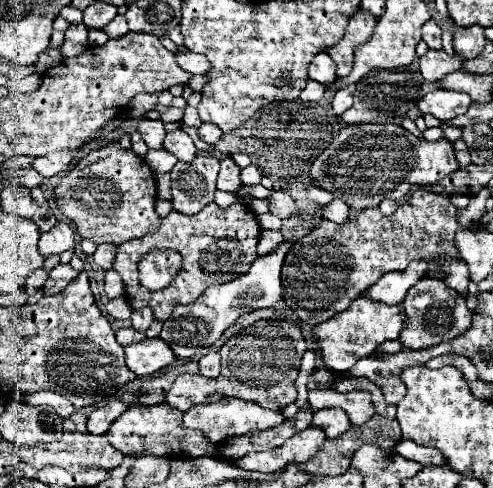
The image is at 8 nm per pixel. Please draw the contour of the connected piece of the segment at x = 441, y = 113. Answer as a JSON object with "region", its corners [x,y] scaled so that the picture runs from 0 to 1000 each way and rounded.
{"region":[[[884,182],[864,191],[844,215],[856,236],[880,236],[892,248],[909,248],[917,240],[929,240],[949,227],[953,219],[953,199],[933,186],[905,186],[905,182]]]}

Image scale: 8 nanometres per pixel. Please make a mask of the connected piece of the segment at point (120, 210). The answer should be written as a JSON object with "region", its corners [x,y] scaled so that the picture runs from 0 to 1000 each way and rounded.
{"region":[[[227,289],[195,309],[170,318],[114,379],[110,408],[118,428],[154,461],[166,490],[191,498],[256,498],[288,490],[325,465],[325,445],[312,432],[316,420],[316,371],[304,342]]]}

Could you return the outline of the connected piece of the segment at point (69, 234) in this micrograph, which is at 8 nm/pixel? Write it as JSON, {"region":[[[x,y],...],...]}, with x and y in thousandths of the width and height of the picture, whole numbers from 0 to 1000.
{"region":[[[114,457],[97,477],[81,482],[81,523],[93,531],[101,523],[126,523],[130,514],[150,510],[150,473],[138,457]]]}

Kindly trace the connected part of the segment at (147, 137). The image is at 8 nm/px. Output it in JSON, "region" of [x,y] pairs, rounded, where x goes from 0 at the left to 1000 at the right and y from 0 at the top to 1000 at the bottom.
{"region":[[[288,244],[280,252],[280,273],[288,277],[288,285],[296,289],[300,305],[329,305],[329,289],[333,289],[333,252],[329,248],[308,248],[308,244]]]}

